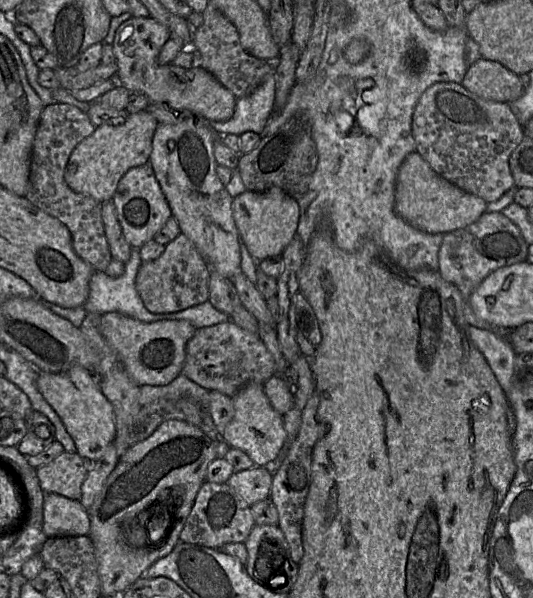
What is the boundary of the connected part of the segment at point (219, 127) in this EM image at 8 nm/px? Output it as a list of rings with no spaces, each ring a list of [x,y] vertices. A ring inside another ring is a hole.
[[[269,74],[249,95],[236,99],[234,113],[227,121],[208,121],[193,115],[196,123],[210,126],[220,136],[234,134],[240,136],[245,132],[261,134],[267,119],[273,113],[275,97],[274,74]]]

